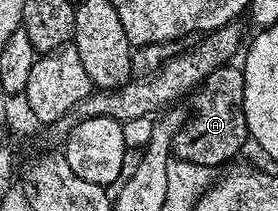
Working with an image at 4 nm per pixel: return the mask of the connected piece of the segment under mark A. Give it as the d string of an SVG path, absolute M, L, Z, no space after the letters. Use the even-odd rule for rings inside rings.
M236 65L215 68L205 78L192 95L193 111L188 111L180 132L173 136L172 153L191 164L210 168L224 167L232 163L237 153L250 141L245 109L243 108L243 88L245 76ZM230 161L230 162L229 162ZM224 162L229 162L225 163Z

